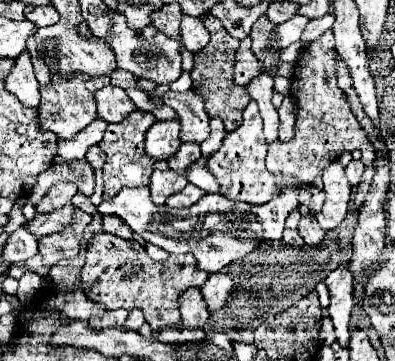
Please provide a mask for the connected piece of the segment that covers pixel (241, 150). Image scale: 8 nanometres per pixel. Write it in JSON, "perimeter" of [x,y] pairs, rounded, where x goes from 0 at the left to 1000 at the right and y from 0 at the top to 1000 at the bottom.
{"perimeter":[[[630,288],[615,310],[615,343],[570,371],[570,388],[559,399],[559,410],[529,438],[524,465],[529,476],[544,488],[544,499],[554,504],[559,526],[554,537],[575,543],[580,554],[600,554],[600,560],[625,560],[625,565],[671,565],[681,560],[701,532],[711,532],[722,515],[757,515],[767,504],[747,490],[727,490],[711,482],[686,482],[671,465],[671,432],[676,432],[676,388],[666,371],[666,343],[661,343],[661,321],[651,305],[651,288]]]}

